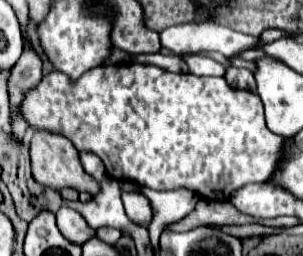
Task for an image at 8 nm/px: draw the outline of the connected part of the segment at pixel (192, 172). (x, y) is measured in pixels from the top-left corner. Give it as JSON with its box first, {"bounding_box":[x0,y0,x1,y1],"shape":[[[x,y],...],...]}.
{"bounding_box":[21,64,285,200],"shape":[[[151,64],[97,66],[85,72],[75,84],[63,72],[51,72],[27,92],[21,114],[31,128],[61,132],[77,150],[97,154],[105,170],[115,180],[131,180],[153,190],[187,188],[209,200],[229,200],[229,196],[251,182],[267,182],[277,168],[285,138],[275,136],[265,126],[261,98],[229,88],[225,78],[201,78],[195,74],[173,74]]]}

